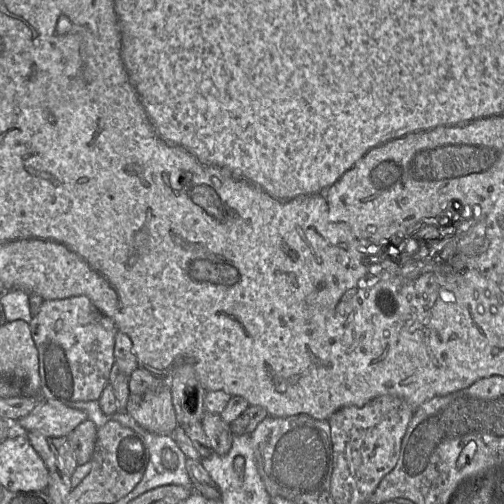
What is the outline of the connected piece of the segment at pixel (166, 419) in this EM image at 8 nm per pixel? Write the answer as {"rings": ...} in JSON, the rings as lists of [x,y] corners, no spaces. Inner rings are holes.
{"rings":[[[169,385],[146,391],[143,394],[130,394],[126,412],[145,430],[158,435],[172,435],[177,426],[176,413],[172,403]]]}

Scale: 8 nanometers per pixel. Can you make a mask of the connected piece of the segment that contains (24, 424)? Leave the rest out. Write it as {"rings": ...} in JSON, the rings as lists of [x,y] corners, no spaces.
{"rings":[[[41,400],[28,415],[19,418],[15,424],[18,431],[38,432],[52,439],[67,437],[87,419],[83,410],[69,407],[60,401]]]}

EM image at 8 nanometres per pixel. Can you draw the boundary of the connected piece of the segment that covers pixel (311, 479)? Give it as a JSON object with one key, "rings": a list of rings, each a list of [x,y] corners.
{"rings":[[[306,414],[290,417],[268,415],[251,433],[251,442],[258,472],[271,497],[280,496],[300,502],[302,498],[329,491],[333,471],[333,450],[328,420],[317,420]]]}

